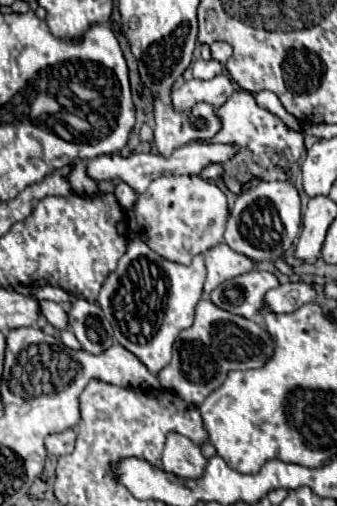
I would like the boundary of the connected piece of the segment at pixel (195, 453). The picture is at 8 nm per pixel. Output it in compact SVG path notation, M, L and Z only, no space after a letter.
M171 432L165 440L163 450L163 470L177 474L181 478L199 478L205 468L205 458L197 444L193 444L189 438Z

